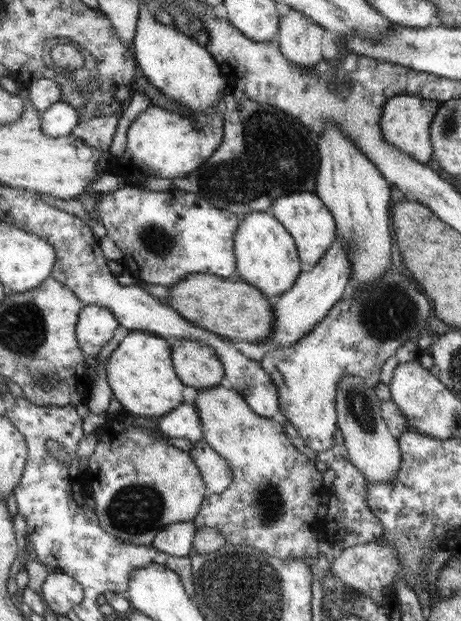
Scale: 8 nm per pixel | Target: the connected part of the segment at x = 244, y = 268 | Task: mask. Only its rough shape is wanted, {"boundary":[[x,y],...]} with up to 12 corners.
{"boundary":[[270,211],[243,216],[238,278],[268,297],[300,275],[291,233]]}

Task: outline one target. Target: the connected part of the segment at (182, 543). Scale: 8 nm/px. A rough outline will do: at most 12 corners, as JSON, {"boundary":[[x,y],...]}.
{"boundary":[[178,522],[151,544],[178,558],[193,554],[196,524]]}

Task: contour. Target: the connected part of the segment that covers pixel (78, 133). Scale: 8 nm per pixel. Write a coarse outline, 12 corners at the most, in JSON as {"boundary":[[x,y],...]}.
{"boundary":[[119,116],[81,120],[71,136],[101,150],[108,158]]}

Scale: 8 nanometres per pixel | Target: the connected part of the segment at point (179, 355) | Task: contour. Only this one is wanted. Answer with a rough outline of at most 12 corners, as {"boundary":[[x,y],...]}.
{"boundary":[[194,339],[172,344],[175,371],[191,391],[223,384],[215,348]]}

